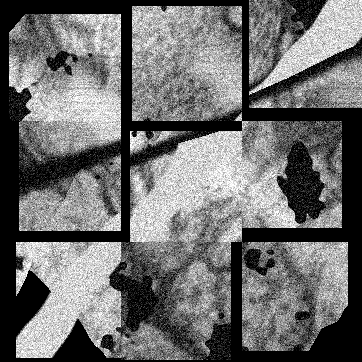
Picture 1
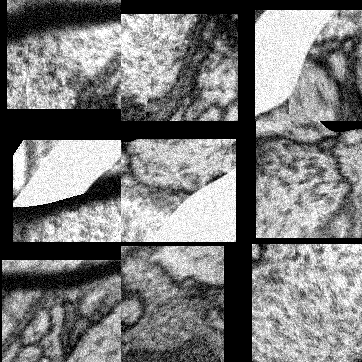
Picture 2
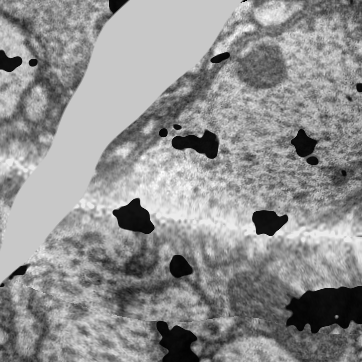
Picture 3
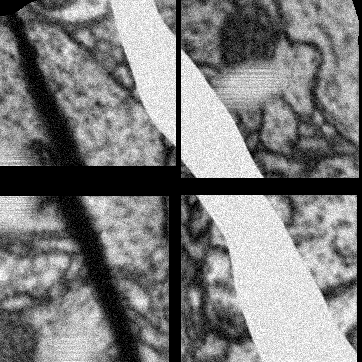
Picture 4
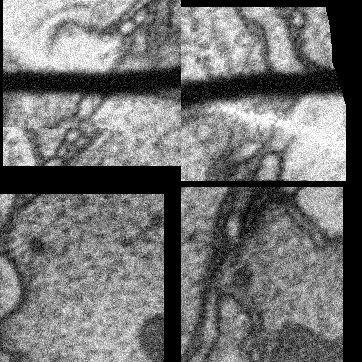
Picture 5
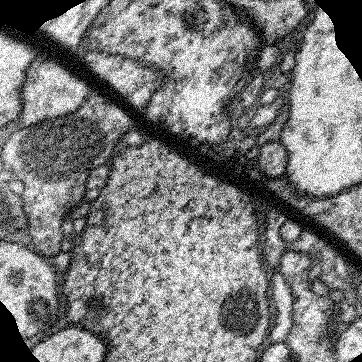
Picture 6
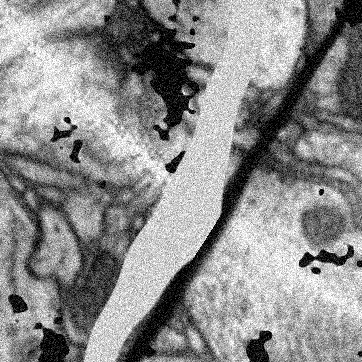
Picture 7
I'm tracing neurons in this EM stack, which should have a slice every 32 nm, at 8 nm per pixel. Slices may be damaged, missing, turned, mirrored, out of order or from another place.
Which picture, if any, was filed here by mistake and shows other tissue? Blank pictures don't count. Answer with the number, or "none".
none

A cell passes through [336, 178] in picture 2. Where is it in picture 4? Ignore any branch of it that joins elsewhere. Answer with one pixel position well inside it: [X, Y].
[343, 225]

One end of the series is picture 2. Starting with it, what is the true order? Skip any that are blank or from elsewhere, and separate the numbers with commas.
2, 1, 7, 4, 5, 3, 6

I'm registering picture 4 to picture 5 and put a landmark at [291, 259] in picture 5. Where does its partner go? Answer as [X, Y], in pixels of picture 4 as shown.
[97, 323]

